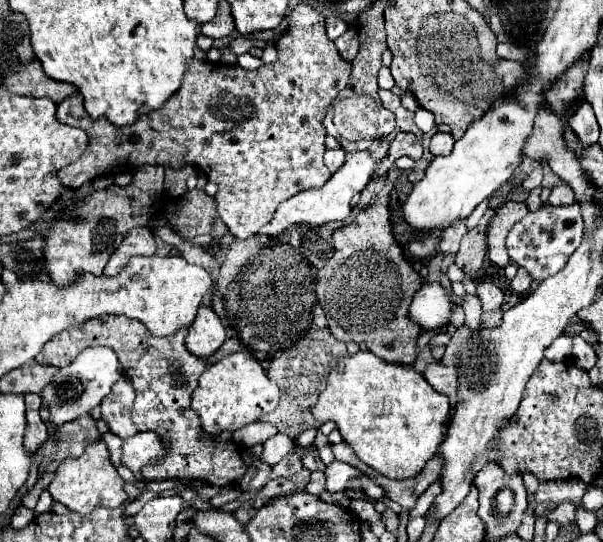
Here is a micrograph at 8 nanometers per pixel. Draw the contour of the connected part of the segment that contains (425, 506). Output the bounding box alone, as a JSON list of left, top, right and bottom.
[421,480,441,516]

